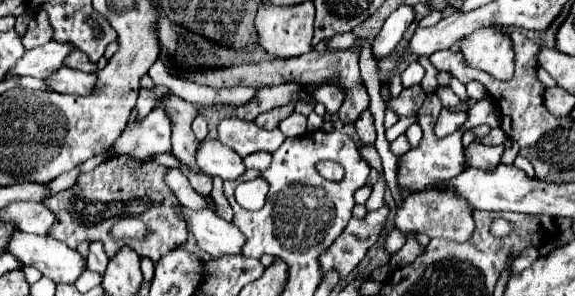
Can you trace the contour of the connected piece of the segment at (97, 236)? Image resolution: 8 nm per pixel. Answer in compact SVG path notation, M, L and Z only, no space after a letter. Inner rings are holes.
M125 155L113 157L105 163L101 163L91 173L83 173L77 177L77 183L51 199L43 203L49 211L55 211L55 227L51 227L51 237L67 243L71 249L77 249L79 243L93 243L101 241L105 247L107 257L117 255L121 245L129 243L129 247L143 259L151 259L157 263L161 255L171 251L173 247L179 247L187 241L187 221L181 217L175 193L165 183L167 167L157 163L137 163ZM137 215L149 229L147 241L123 241L117 243L109 235L115 221L123 217Z

